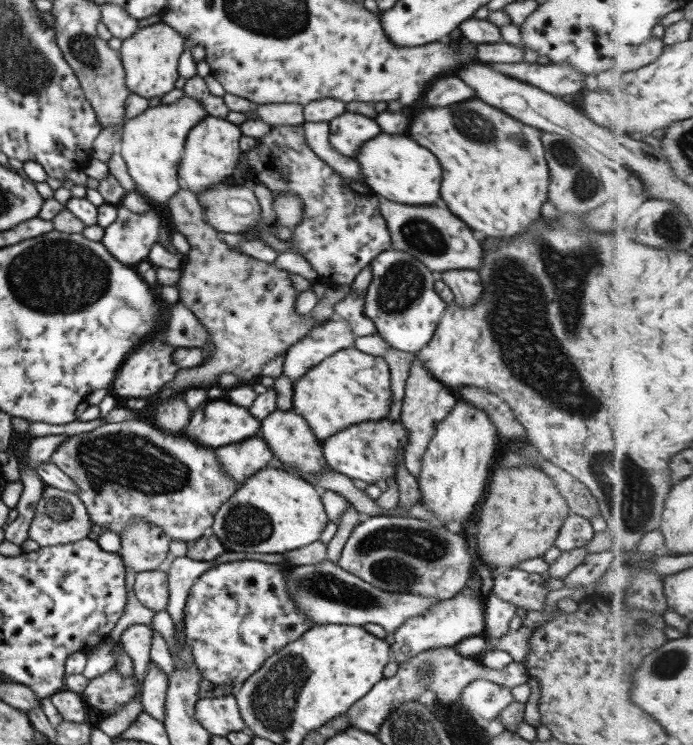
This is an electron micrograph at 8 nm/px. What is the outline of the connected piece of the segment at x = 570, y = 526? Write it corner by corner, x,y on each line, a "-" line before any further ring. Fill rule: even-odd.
570,512
562,523
554,544
561,551
569,551
573,548
586,547
592,538
599,537
594,533
591,522
584,516

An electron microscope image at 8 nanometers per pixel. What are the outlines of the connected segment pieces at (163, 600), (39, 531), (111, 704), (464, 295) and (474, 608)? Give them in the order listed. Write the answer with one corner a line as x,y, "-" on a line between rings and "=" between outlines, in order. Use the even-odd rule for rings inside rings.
162,568
156,571
137,573
133,585
136,598
154,612
166,610
168,605
168,577
=
46,486
29,528
30,540
41,547
65,545
88,537
91,531
92,520
77,494
=
110,669
106,673
92,679
81,693
88,708
93,708
103,715
118,706
124,707
133,702
138,694
138,677
132,674
126,678
117,669
=
448,270
437,275
454,294
458,306
474,306
482,298
482,279
476,270
=
466,586
456,596
438,602
424,614
406,619
406,622
394,632
394,643
390,645
392,660
402,664
420,652
442,648
442,646
455,646
464,638
480,635
486,628
485,602
485,598

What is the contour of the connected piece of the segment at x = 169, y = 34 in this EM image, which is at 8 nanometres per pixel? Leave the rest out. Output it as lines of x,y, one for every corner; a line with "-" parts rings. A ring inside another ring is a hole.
164,22
139,28
130,38
122,41
118,51
124,66
125,84
131,94
150,100
162,98
175,89
178,75
178,59
184,52
184,37

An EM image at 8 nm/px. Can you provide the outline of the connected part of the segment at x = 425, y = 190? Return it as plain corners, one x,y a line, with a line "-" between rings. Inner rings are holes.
378,134
378,138
366,142
361,150
354,159
360,163
362,173
366,175
364,182
374,194
378,193
392,202
406,206
438,204
442,168
438,164
438,158
434,158
430,150
406,136
396,134

